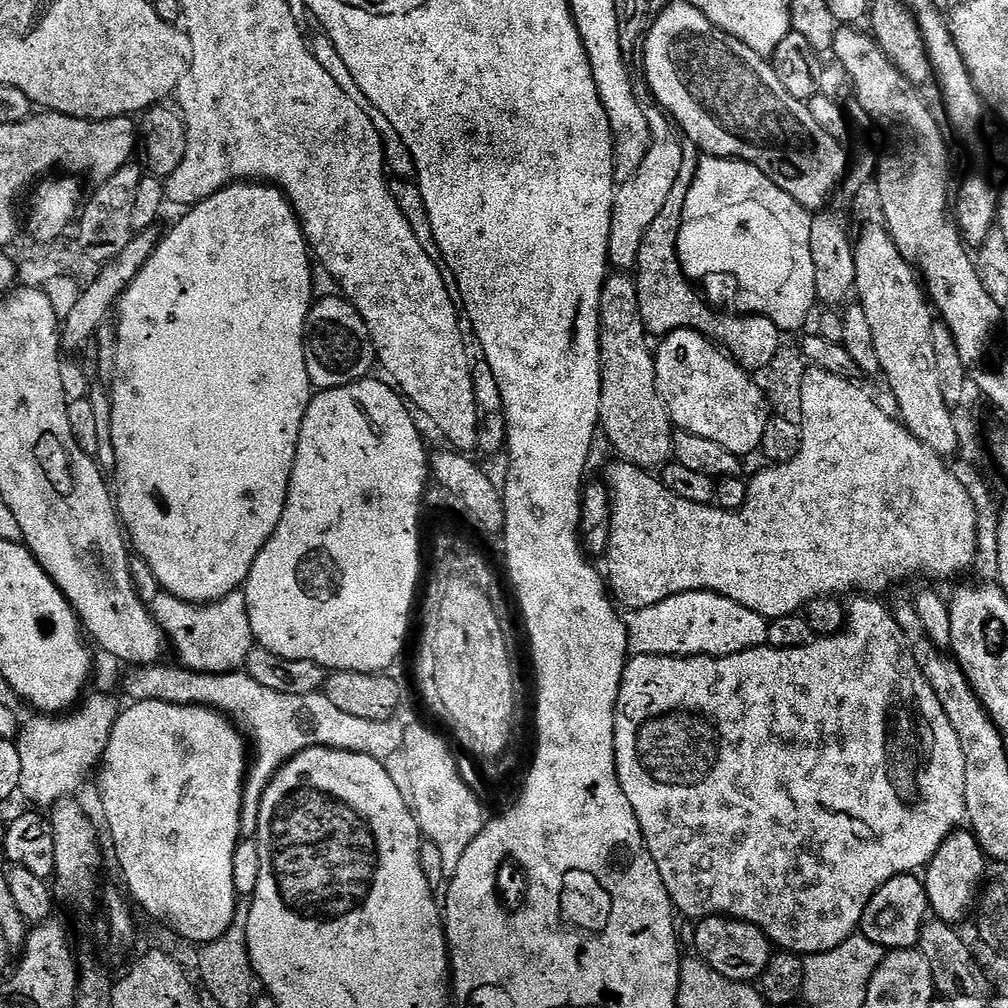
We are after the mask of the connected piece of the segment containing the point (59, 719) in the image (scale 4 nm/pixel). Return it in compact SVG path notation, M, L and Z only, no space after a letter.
M94 692L79 705L76 711L67 716L34 716L34 719L21 727L16 745L19 757L22 758L22 782L20 790L26 794L31 805L53 807L58 801L67 799L76 794L76 790L85 780L86 776L99 767L103 761L105 750L108 748L110 736L116 721L121 713L119 705L111 693Z

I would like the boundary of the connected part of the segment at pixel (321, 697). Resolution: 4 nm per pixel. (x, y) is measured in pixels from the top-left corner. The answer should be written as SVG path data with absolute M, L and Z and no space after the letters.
M168 663L129 667L122 676L122 689L129 696L127 699L132 702L170 702L178 706L214 708L235 721L246 733L254 749L246 784L251 795L253 792L257 798L263 797L264 789L268 787L272 777L289 760L308 748L357 752L383 762L390 754L404 747L405 725L399 724L399 719L370 721L354 718L353 715L338 710L323 691L305 696L278 694L278 690L270 690L254 682L254 678L244 670L223 672L215 676L205 672L191 672L189 668Z

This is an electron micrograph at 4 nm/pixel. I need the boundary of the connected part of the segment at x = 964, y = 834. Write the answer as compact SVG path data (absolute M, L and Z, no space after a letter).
M962 828L948 836L924 870L926 896L937 919L956 926L970 910L973 911L984 882L986 863L987 857L971 831Z

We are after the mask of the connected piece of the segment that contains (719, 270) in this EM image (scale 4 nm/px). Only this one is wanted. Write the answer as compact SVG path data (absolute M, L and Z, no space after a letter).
M708 156L684 192L682 226L678 234L680 269L693 285L702 289L709 304L732 314L765 316L785 333L792 332L807 322L812 307L818 304L814 254L810 250L812 218L809 209L794 202L794 198L762 174L758 166L745 160Z

